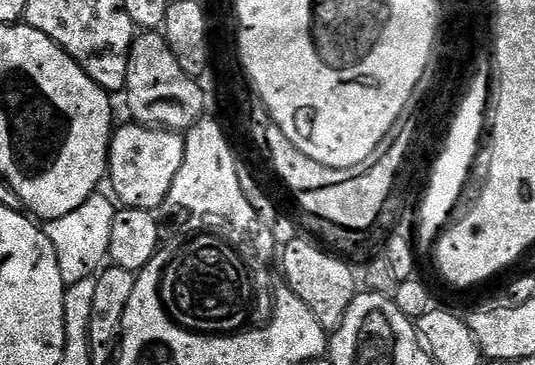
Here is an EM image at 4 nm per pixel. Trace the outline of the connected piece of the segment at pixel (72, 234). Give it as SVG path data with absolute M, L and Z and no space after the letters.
M104 192L92 194L85 204L70 212L69 215L43 225L45 236L54 244L58 268L66 286L93 277L107 259L111 229L117 211L115 201L108 194L107 196Z

